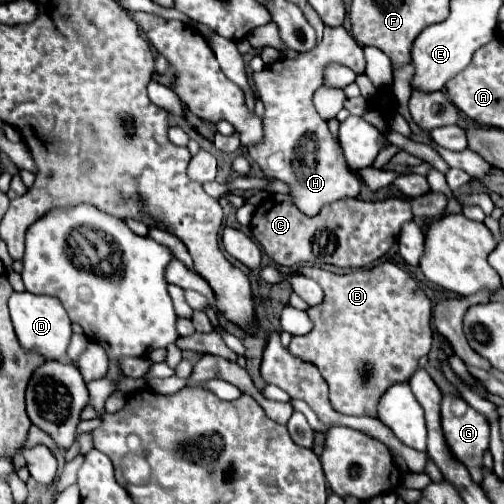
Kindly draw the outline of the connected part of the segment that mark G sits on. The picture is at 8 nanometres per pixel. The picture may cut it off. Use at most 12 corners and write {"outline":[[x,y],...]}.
{"outline":[[444,395],[444,439],[472,481],[484,479],[482,457],[490,423],[470,405],[452,411],[458,395]]}

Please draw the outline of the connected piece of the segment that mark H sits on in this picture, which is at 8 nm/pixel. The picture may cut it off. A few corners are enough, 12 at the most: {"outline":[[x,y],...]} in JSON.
{"outline":[[344,27],[252,75],[266,111],[248,155],[308,217],[362,179],[312,103],[324,67],[356,75]]}

